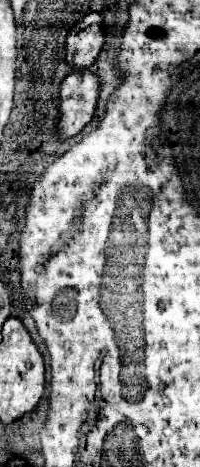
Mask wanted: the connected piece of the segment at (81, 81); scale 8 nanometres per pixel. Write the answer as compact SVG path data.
M89 69L67 75L59 87L57 137L75 137L93 117L99 97L99 79Z

